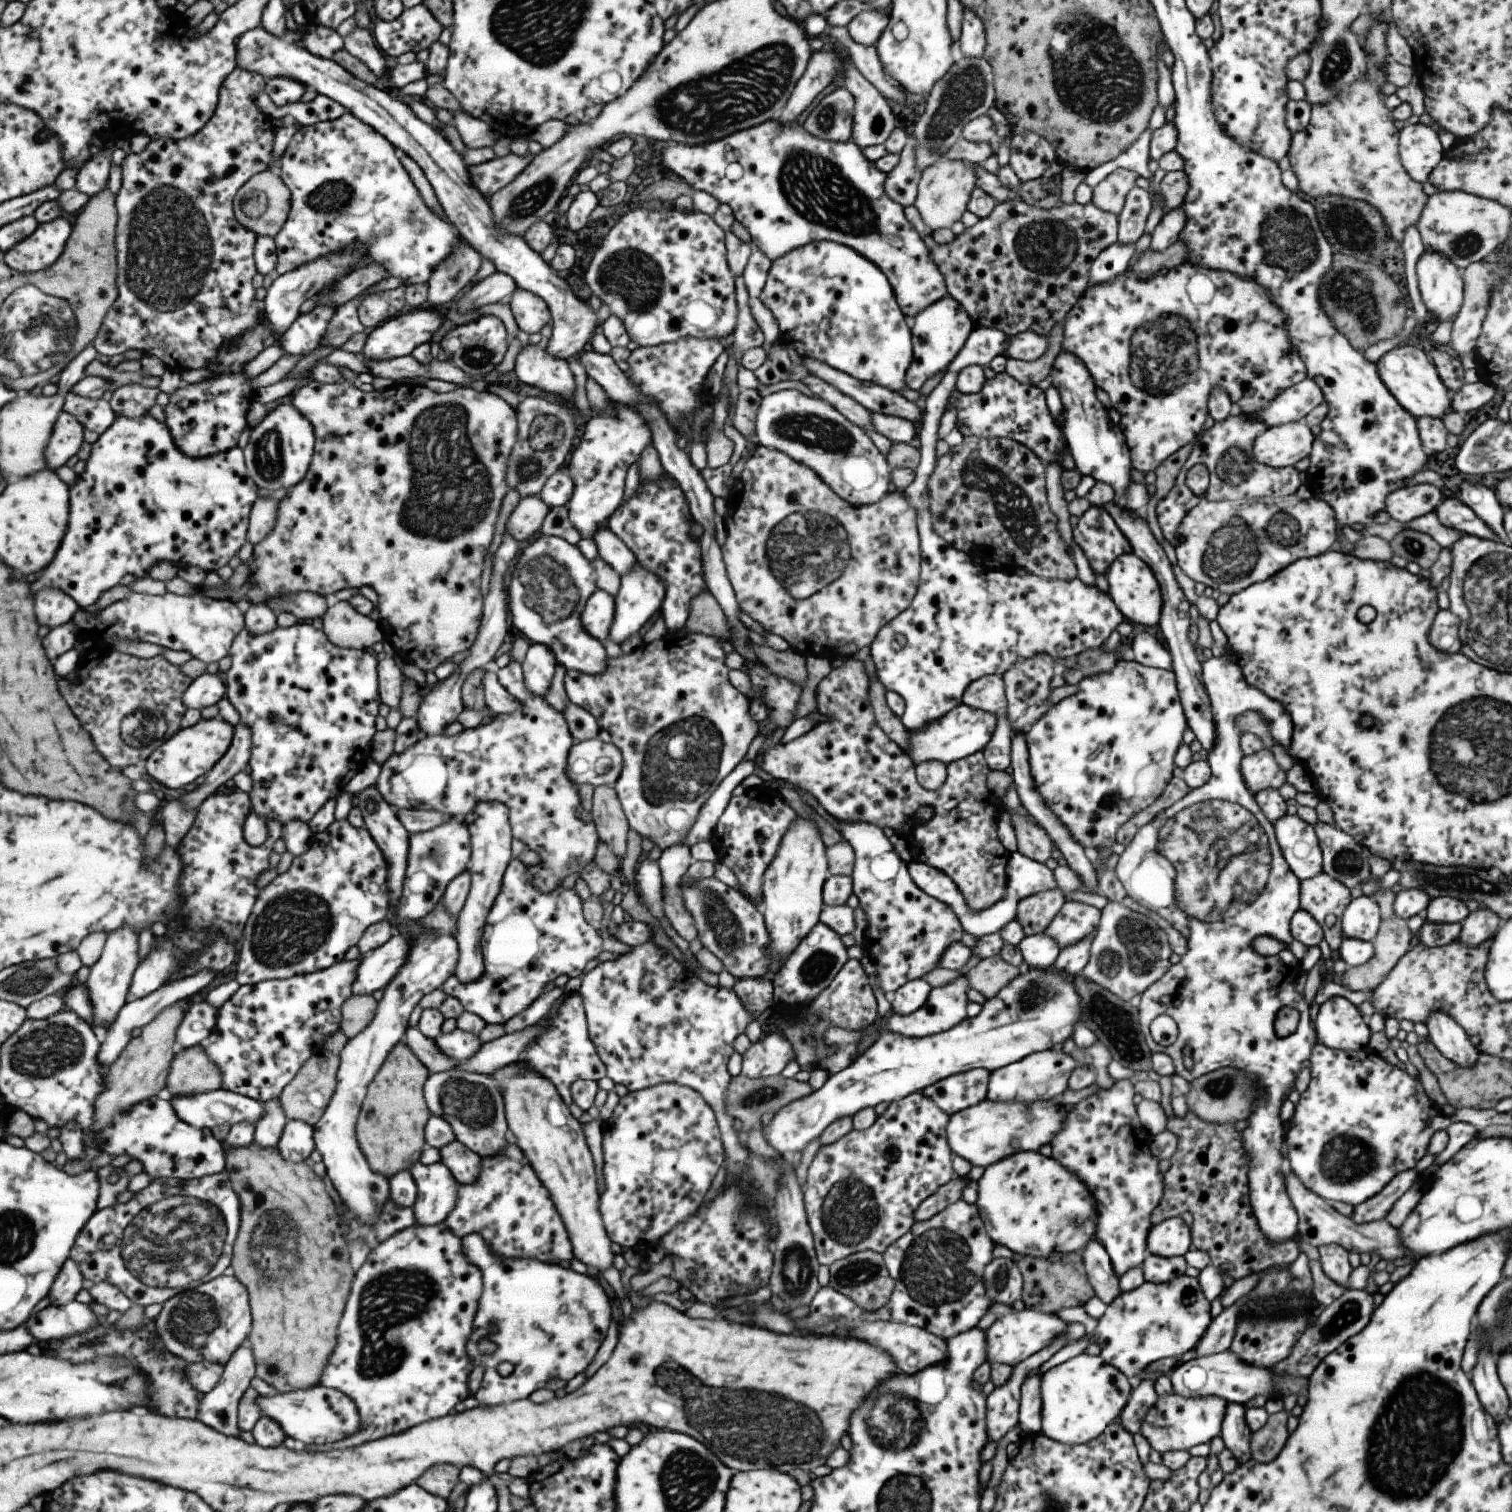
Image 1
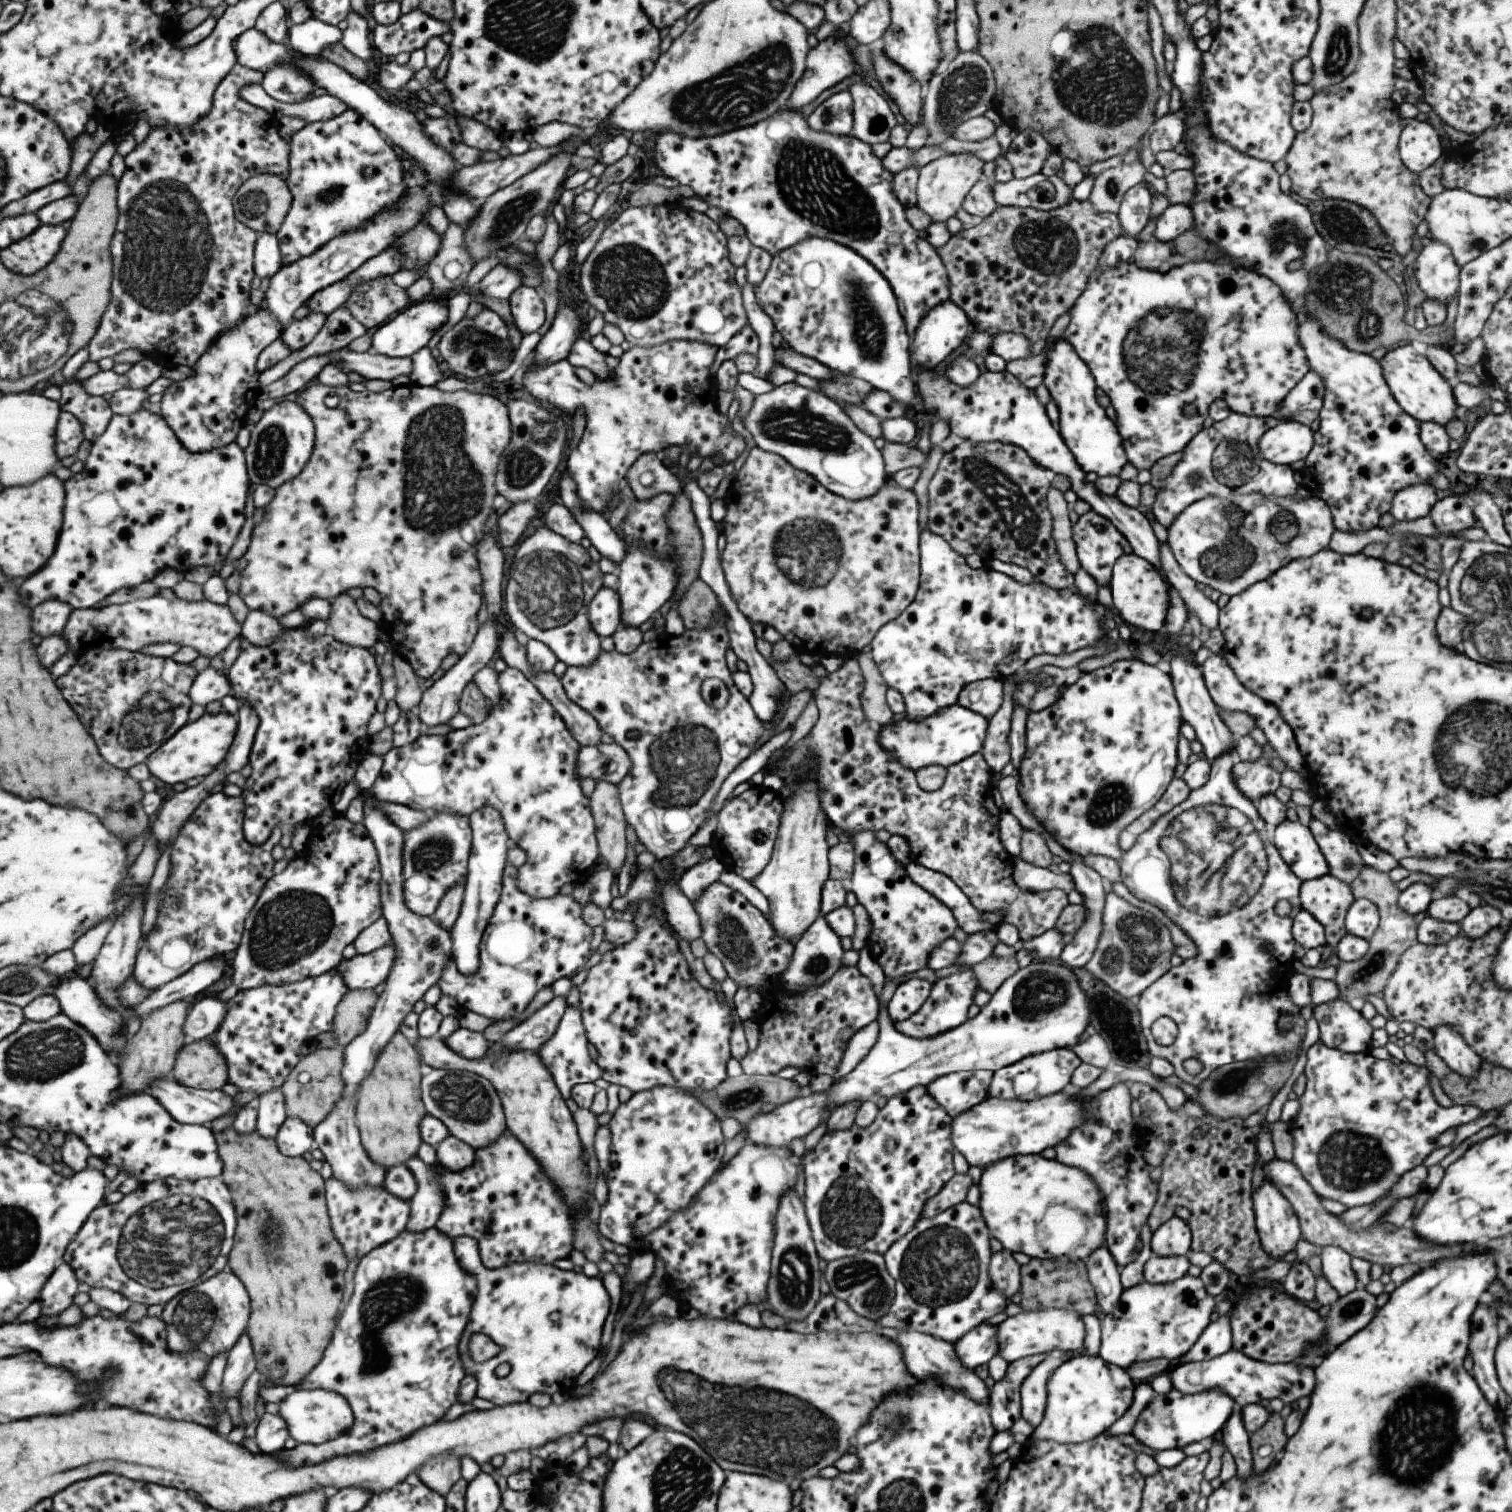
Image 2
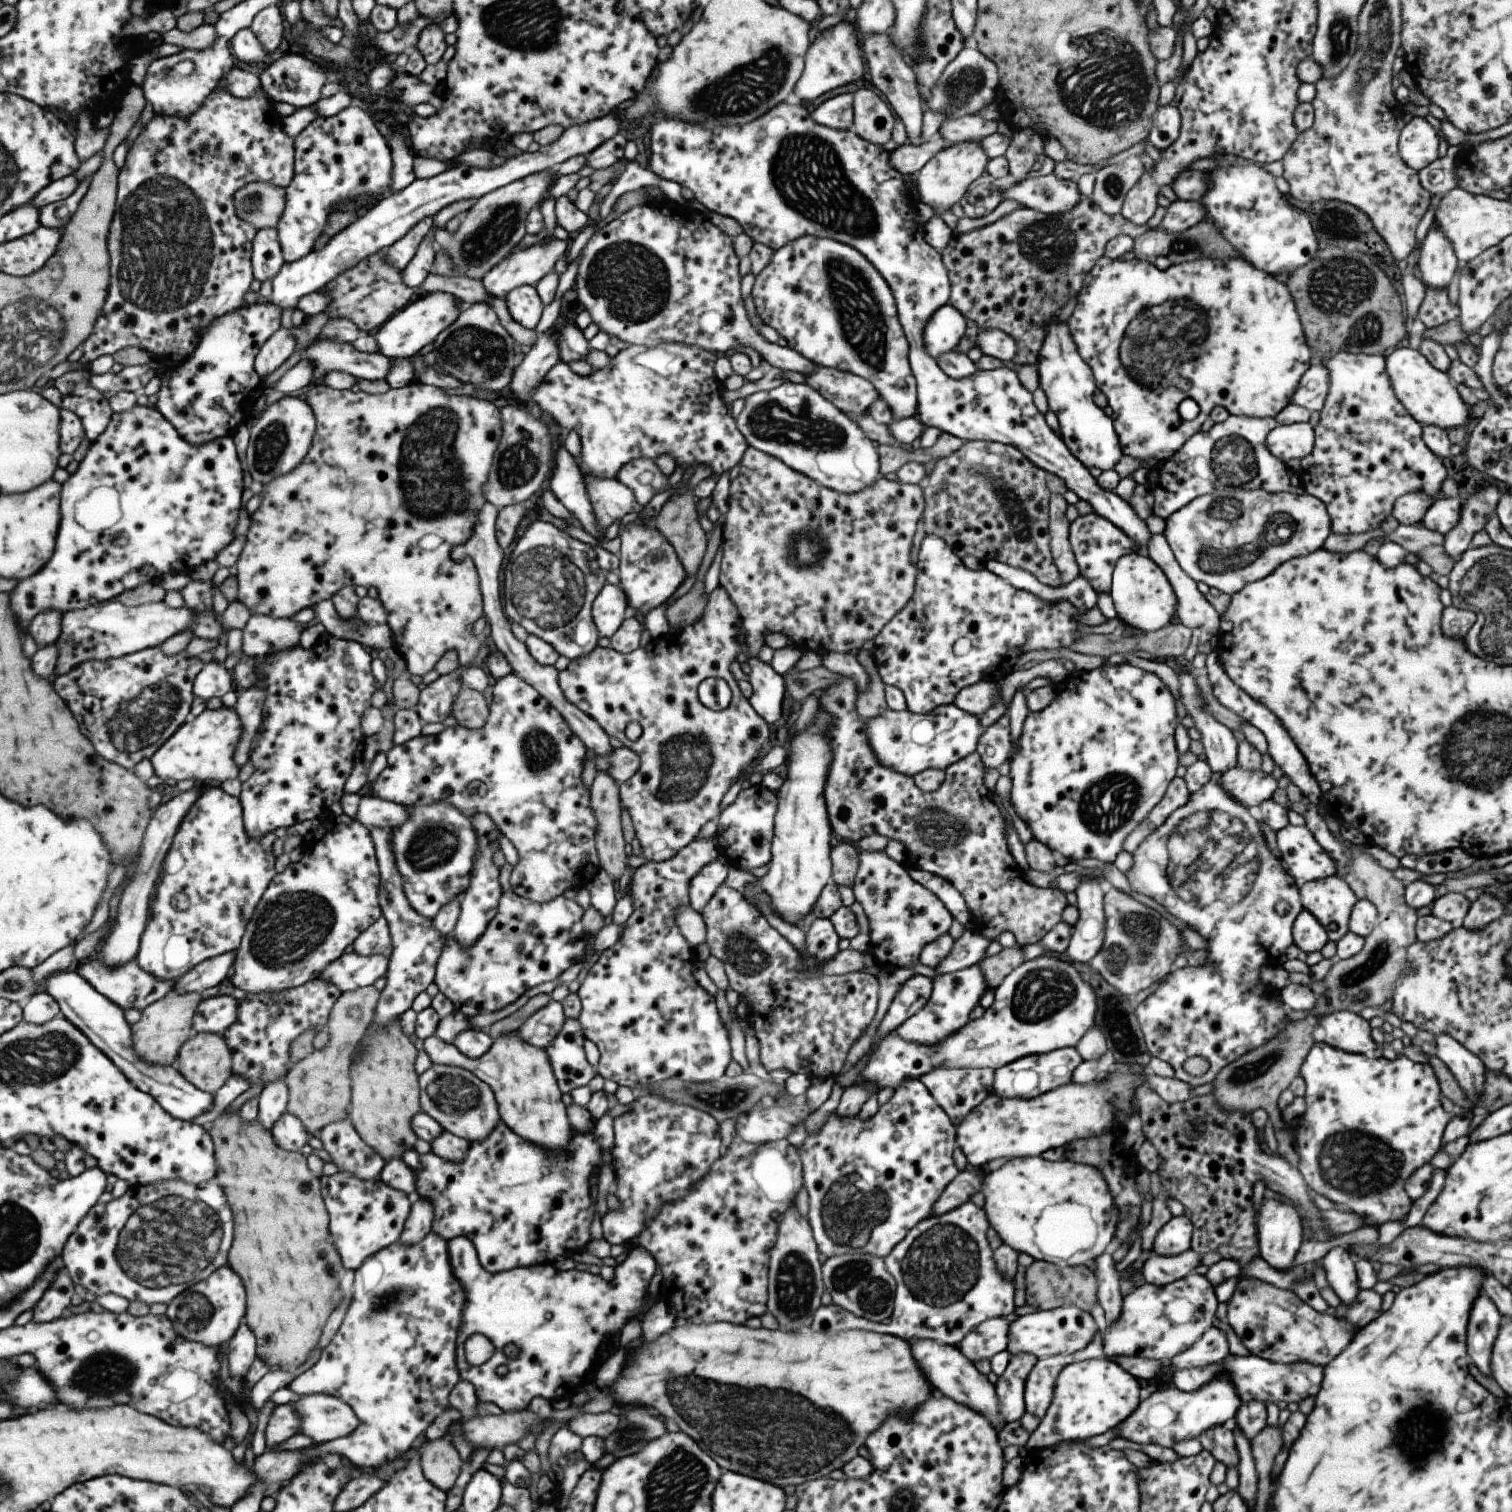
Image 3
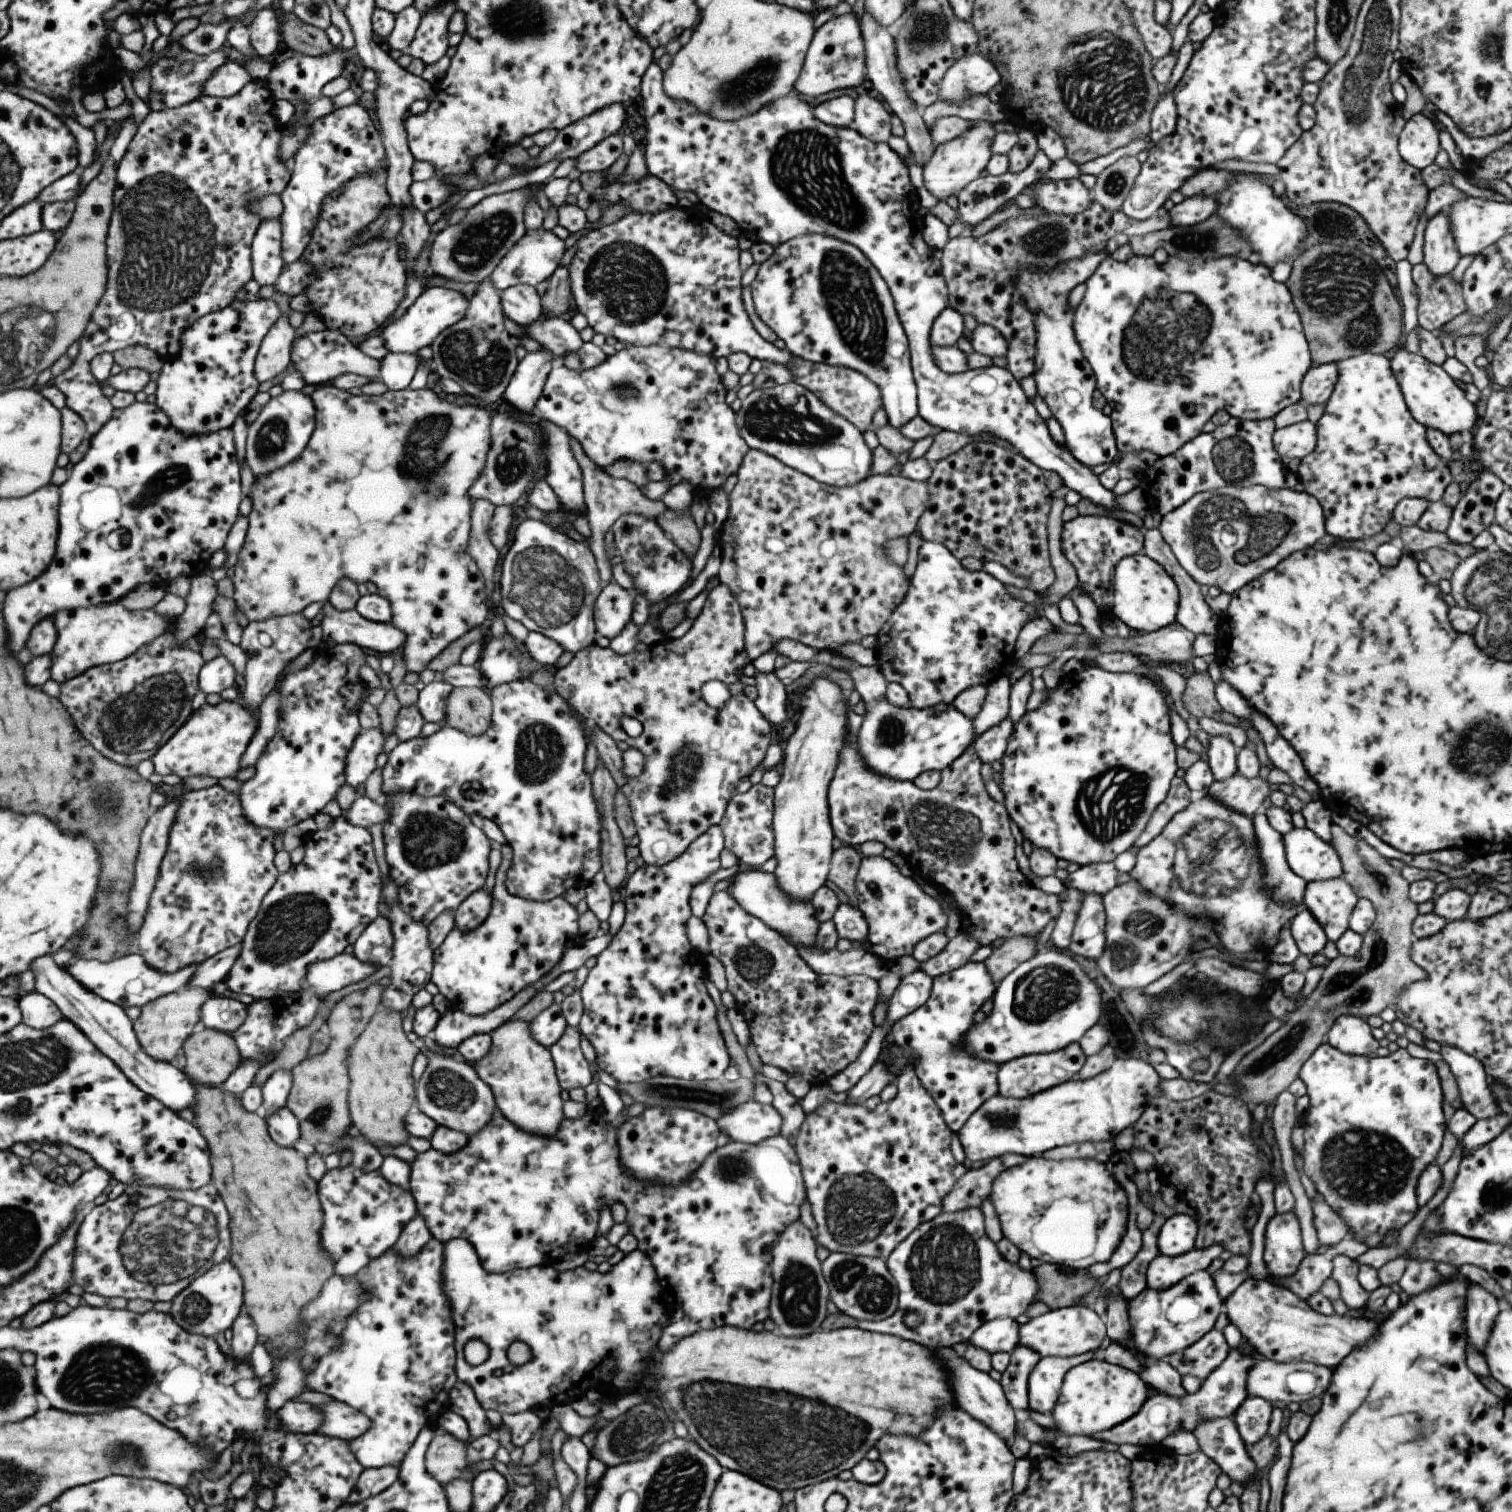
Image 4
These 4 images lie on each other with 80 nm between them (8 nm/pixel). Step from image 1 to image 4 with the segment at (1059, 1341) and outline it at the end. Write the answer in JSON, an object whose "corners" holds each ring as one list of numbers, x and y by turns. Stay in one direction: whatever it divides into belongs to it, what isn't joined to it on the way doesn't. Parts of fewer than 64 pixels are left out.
{"corners":[[1019,1345,1011,1351,1009,1364,1002,1372,1000,1385,1002,1386,1008,1405,1013,1407,1013,1410,1028,1409,1028,1376,1031,1370,1041,1357,1037,1351,1031,1350,1028,1346]]}

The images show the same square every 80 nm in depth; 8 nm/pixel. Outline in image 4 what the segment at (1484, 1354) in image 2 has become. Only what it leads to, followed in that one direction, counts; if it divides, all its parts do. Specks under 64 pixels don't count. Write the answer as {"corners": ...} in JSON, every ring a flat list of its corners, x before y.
{"corners":[[1467,1283,1464,1296,1464,1326,1466,1340,1482,1355,1482,1350,1489,1336,1494,1318,1500,1304,1495,1295,1485,1290,1480,1284]]}

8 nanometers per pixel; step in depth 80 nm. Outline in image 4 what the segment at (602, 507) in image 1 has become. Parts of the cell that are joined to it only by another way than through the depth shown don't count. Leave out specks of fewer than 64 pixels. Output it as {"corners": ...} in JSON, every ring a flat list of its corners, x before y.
{"corners":[[649,345,648,347,626,346,619,351,615,351,613,355,606,356,599,365,590,369,568,369,557,362,547,373,541,394,535,403,535,413,539,418,550,420,564,428,570,438,578,442,582,453,588,460,601,470,604,466,615,461,635,461,642,465,656,462,664,470,664,480,668,480,670,487,678,482,686,482,692,486,694,495,706,497,712,490,719,489,731,474,738,472,744,454,750,449,738,433,734,421,734,412,724,402,726,391,726,388,720,381,720,376,715,371,715,358,713,357,697,354,693,351,670,349,665,345]]}

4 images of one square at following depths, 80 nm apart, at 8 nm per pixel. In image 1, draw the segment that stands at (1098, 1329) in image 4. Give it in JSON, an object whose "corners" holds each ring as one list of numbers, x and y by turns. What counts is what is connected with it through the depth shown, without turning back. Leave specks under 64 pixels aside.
{"corners":[[1033,1309,1014,1311,1005,1316,998,1316,988,1328,984,1330,986,1336,986,1361,991,1363,1013,1366,1021,1362,1039,1349,1046,1347,1053,1339,1064,1334,1069,1323,1056,1313,1046,1313]]}

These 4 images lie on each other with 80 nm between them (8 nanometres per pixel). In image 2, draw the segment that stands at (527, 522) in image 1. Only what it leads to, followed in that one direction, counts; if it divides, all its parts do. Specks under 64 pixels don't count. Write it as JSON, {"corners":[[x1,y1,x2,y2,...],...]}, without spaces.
{"corners":[[531,502,513,503,496,519,496,538,501,547,513,546,517,538,523,534,527,522,541,516,539,510]]}

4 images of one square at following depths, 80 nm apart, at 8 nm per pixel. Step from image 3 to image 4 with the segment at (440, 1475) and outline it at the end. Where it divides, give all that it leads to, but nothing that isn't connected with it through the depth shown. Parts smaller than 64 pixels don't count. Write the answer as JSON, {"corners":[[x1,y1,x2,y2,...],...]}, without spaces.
{"corners":[[437,1428,435,1436,429,1443,427,1462,429,1474,437,1478,441,1486,444,1486,446,1482,451,1482,456,1478,459,1478,466,1474,466,1454,467,1446,466,1442,458,1439,457,1437,449,1434,447,1431,443,1431]]}

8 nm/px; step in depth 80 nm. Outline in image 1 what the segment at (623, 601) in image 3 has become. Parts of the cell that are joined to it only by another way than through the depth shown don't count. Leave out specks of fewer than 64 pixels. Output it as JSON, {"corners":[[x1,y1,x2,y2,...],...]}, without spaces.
{"corners":[[601,589,589,596,580,614,585,632,602,642,608,638,613,617,614,597]]}

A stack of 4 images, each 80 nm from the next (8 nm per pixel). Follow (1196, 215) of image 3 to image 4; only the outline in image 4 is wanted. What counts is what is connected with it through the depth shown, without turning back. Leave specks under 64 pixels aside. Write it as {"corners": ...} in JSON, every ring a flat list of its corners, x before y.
{"corners":[[1193,195,1185,197,1178,204,1174,204,1167,214,1170,218,1170,226,1191,226,1217,212,1217,208,1216,198]]}

